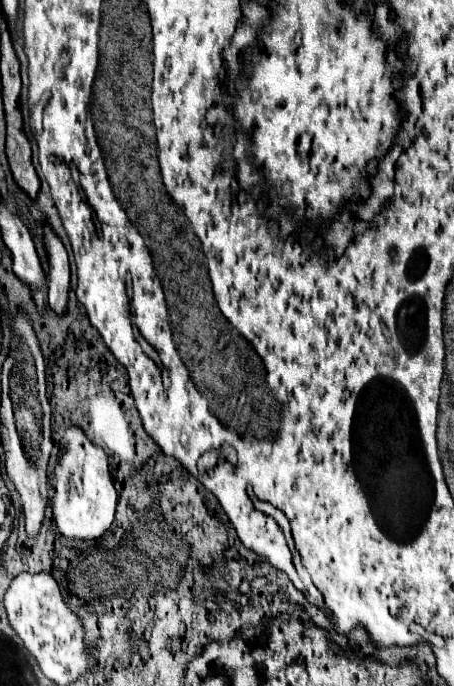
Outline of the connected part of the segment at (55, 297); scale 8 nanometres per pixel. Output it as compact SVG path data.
M45 227L45 245L49 251L49 307L57 315L67 313L69 303L69 283L71 283L71 269L69 259L63 243L53 235L49 227Z

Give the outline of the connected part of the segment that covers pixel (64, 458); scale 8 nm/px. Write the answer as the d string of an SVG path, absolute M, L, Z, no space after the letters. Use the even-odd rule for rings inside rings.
M69 427L65 431L65 437L61 441L61 457L59 457L59 465L55 469L55 495L53 495L53 515L55 515L55 523L57 529L71 539L81 539L81 541L91 541L91 539L99 539L113 523L115 517L115 505L117 505L117 491L113 485L113 477L109 473L109 461L107 455L101 447L93 445L79 427Z

